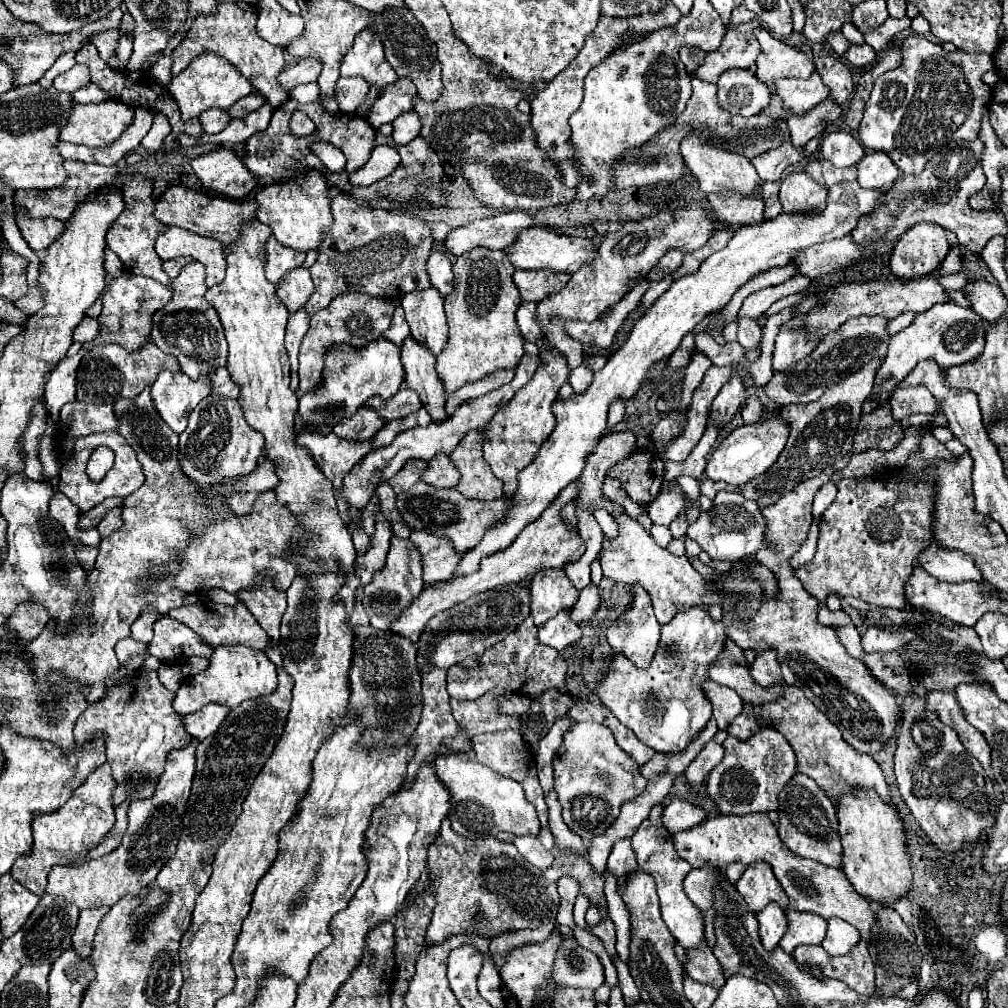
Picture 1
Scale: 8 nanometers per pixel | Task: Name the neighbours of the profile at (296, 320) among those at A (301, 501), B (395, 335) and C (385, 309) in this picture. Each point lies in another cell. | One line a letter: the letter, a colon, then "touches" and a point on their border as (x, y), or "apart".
A: touches (287, 354)
B: apart
C: touches (297, 370)

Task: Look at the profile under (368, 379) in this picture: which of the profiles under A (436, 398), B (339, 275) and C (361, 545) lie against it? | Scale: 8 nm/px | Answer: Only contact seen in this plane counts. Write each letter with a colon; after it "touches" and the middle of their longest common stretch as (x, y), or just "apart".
A: touches (402, 366)
B: apart
C: apart

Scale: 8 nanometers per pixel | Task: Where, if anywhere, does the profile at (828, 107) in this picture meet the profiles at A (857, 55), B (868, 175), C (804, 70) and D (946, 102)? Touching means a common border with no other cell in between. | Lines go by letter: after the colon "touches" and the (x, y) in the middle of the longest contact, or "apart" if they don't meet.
A: apart
B: apart
C: apart
D: apart

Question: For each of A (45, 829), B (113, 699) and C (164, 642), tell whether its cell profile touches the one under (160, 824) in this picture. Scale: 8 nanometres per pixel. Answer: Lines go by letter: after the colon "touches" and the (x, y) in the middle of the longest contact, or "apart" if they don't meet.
A: touches (58, 864)
B: touches (162, 771)
C: apart

